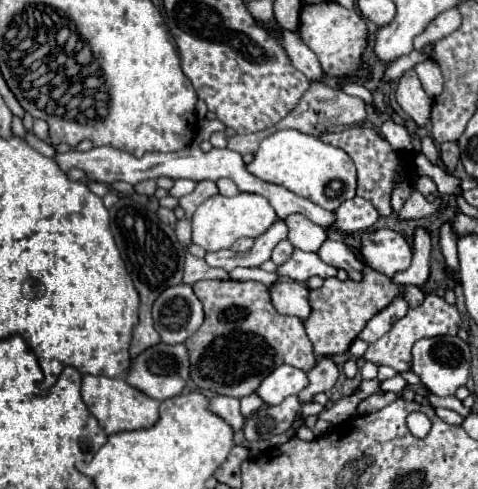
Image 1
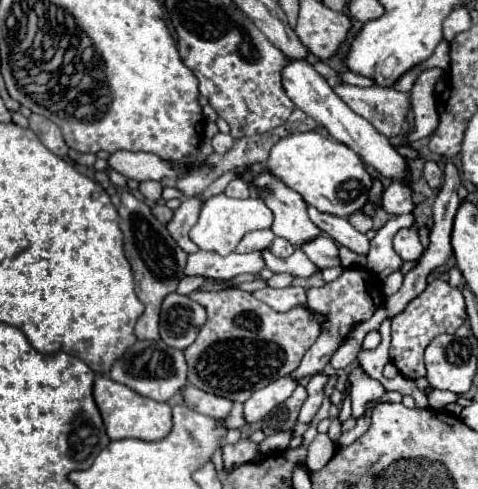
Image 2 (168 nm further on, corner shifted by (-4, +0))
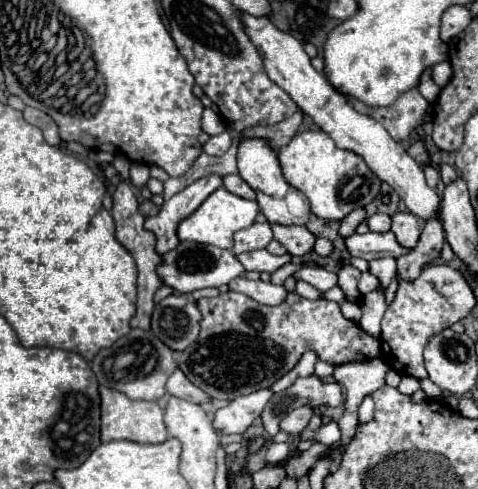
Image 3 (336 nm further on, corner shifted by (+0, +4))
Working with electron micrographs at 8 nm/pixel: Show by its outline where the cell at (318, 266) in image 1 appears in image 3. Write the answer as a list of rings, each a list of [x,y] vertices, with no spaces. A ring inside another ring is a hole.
[[[256,249],[256,251],[250,251],[250,253],[240,253],[238,261],[244,265],[246,271],[268,271],[268,273],[274,273],[276,269],[284,267],[286,263],[290,263],[292,255],[290,253],[272,255],[266,249]]]

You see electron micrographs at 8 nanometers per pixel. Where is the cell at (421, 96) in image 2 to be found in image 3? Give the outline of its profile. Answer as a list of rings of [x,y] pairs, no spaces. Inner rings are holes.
[[[448,61],[436,63],[436,65],[432,67],[432,79],[434,79],[436,85],[444,87],[444,85],[450,81],[450,77],[452,77],[452,67],[450,67]]]

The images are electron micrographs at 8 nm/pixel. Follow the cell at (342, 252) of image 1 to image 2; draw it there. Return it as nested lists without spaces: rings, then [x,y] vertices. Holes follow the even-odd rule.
[[[318,235],[312,241],[306,241],[300,245],[300,249],[308,255],[308,259],[318,267],[318,269],[326,269],[326,267],[336,267],[340,265],[338,259],[338,245],[326,237],[326,235]]]

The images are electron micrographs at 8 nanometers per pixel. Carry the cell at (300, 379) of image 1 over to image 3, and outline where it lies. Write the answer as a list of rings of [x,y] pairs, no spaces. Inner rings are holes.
[[[258,389],[250,395],[236,397],[226,407],[216,411],[216,417],[212,423],[214,429],[222,435],[244,433],[254,423],[254,419],[260,417],[260,413],[266,407],[266,403],[270,401],[270,397],[272,397],[270,389]]]

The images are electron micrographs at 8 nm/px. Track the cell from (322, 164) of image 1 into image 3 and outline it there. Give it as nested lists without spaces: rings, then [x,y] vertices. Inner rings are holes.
[[[304,131],[278,149],[278,159],[286,181],[302,191],[316,217],[340,221],[356,207],[366,207],[380,195],[380,179],[368,169],[362,157],[352,151],[338,149],[324,131]]]

